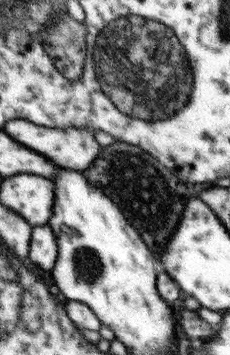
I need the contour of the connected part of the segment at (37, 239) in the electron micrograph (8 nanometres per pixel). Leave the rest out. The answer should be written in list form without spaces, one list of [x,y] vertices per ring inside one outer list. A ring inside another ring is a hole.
[[[46,224],[33,227],[29,248],[29,260],[46,272],[54,268],[58,255],[58,244],[51,226]]]

